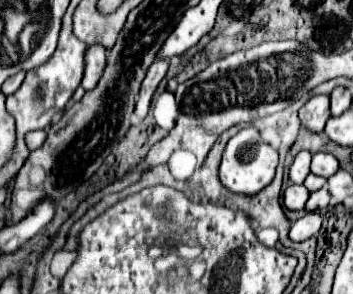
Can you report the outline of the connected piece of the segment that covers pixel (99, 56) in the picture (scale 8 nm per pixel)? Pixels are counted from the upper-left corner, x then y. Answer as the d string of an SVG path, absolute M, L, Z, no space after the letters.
M100 44L88 46L86 54L84 54L84 78L82 78L82 88L84 90L92 90L96 86L96 82L100 80L100 74L104 70L104 62L106 62L106 48Z

